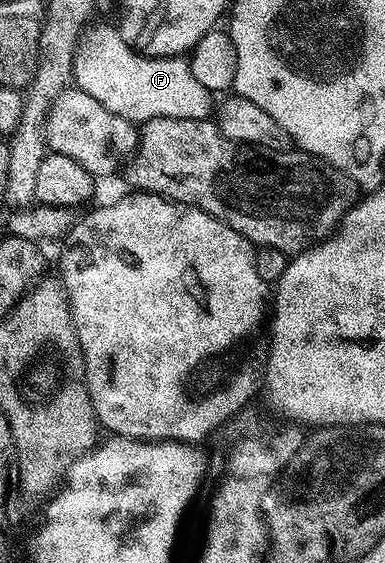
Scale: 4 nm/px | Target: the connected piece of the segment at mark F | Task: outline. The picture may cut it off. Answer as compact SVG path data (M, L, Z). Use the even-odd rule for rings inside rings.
M116 26L92 27L87 31L89 44L78 42L77 55L73 58L73 83L91 93L103 109L119 113L119 117L134 125L155 117L207 119L214 114L214 96L199 85L188 58L180 55L143 55L123 41Z

